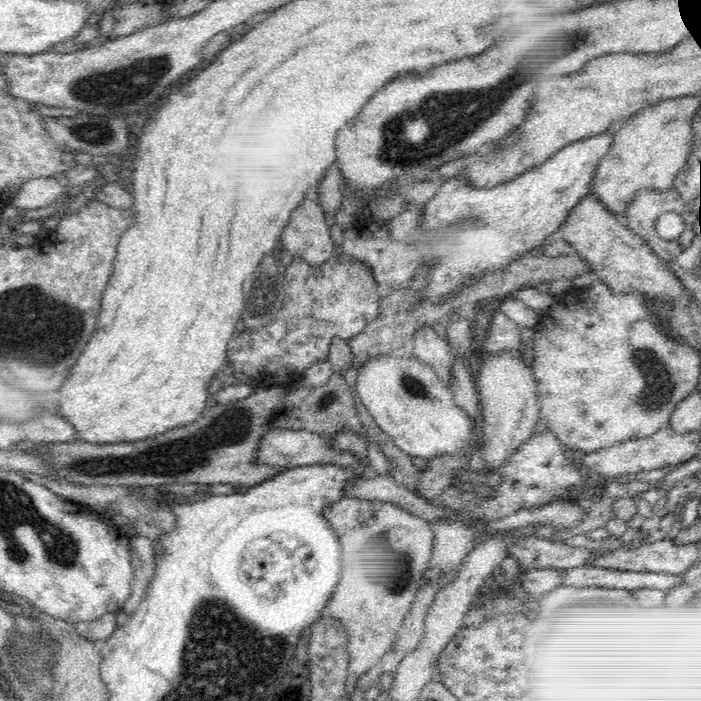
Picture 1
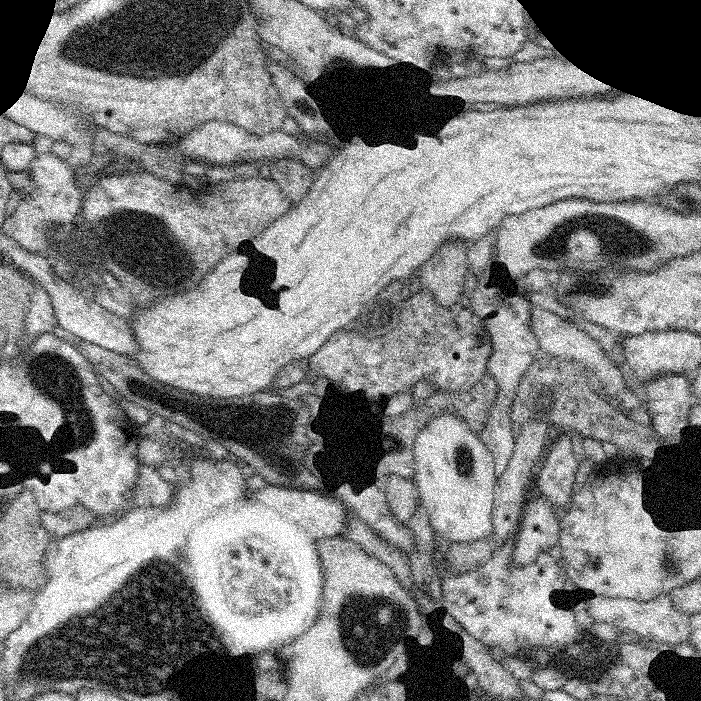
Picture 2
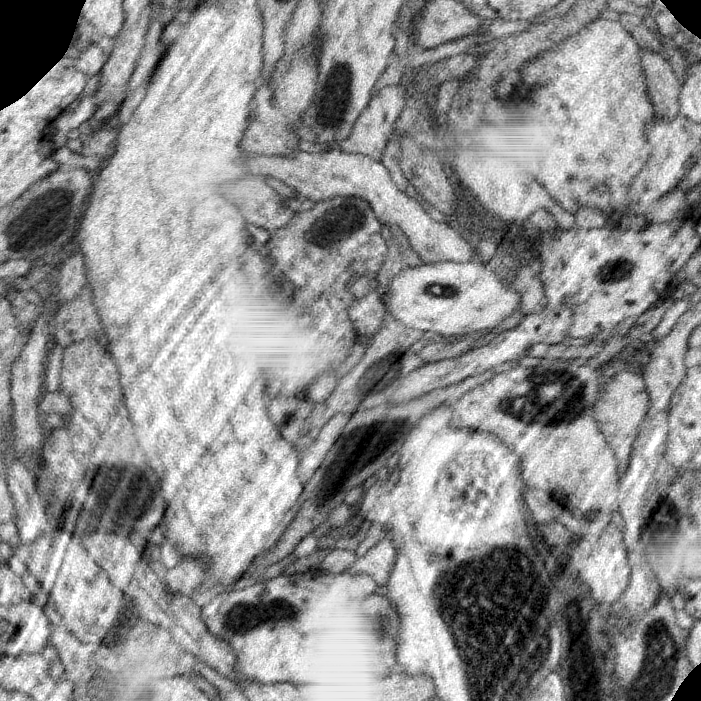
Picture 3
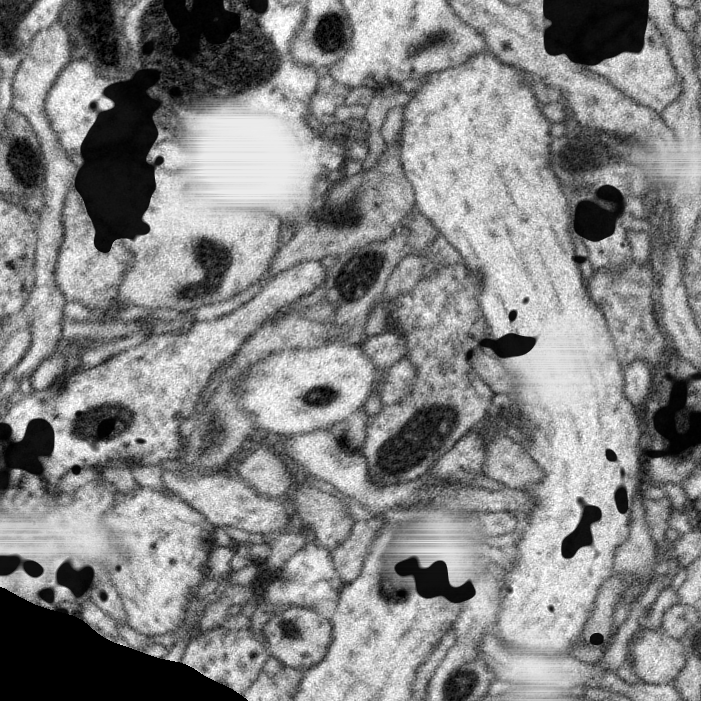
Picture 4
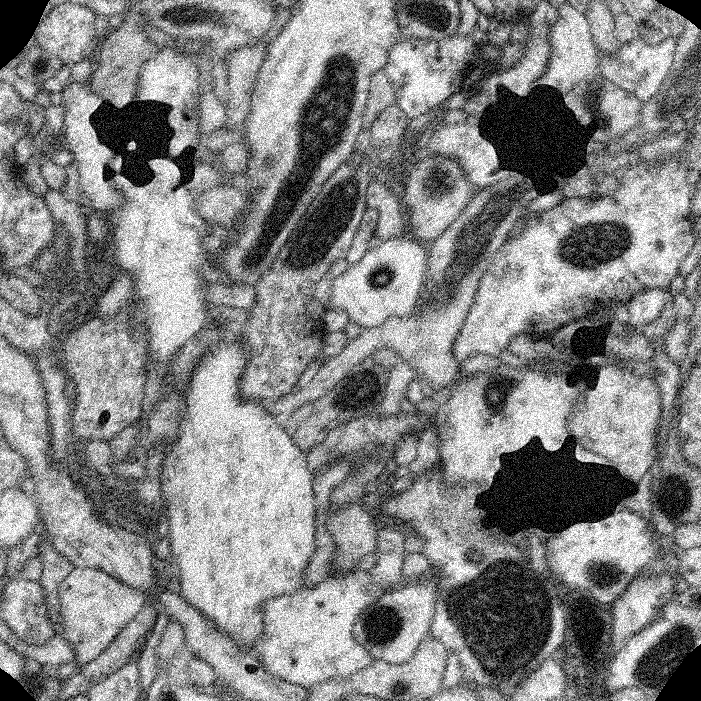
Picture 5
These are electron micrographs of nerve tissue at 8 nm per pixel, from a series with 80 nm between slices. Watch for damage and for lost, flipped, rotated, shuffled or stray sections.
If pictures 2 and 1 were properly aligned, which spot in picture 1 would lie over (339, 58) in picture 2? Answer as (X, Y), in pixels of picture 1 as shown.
(77, 74)

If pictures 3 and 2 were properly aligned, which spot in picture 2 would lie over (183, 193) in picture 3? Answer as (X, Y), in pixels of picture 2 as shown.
(432, 194)

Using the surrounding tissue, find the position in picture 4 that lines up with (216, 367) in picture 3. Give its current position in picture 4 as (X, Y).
(501, 283)

